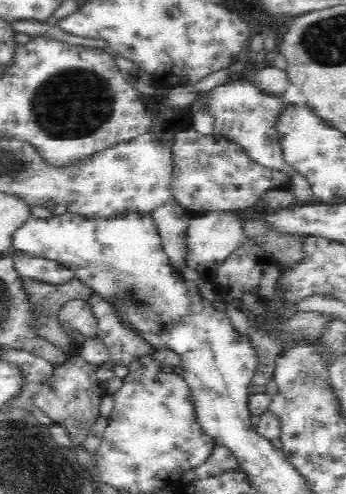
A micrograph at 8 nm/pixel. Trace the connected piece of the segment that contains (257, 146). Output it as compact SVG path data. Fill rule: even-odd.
M233 77L211 90L211 93L207 93L207 102L209 102L209 110L213 112L215 134L226 137L227 141L238 145L246 153L246 157L249 157L255 164L264 168L279 169L288 177L292 177L291 193L297 201L311 203L314 200L307 181L293 170L289 170L287 164L283 164L277 123L279 123L281 113L287 109L287 105L294 105L293 102L284 96L267 94L249 80L241 81Z

